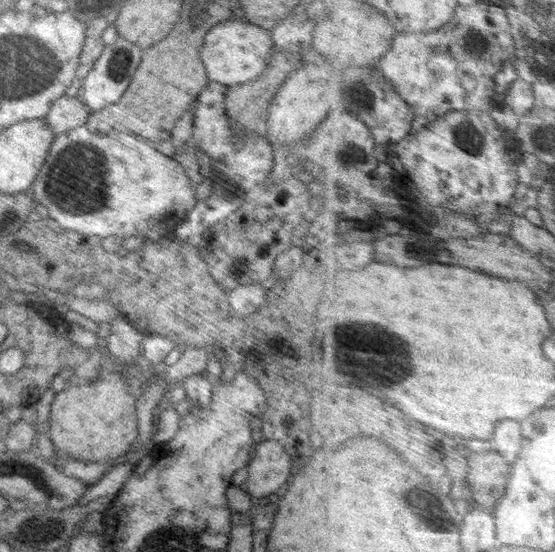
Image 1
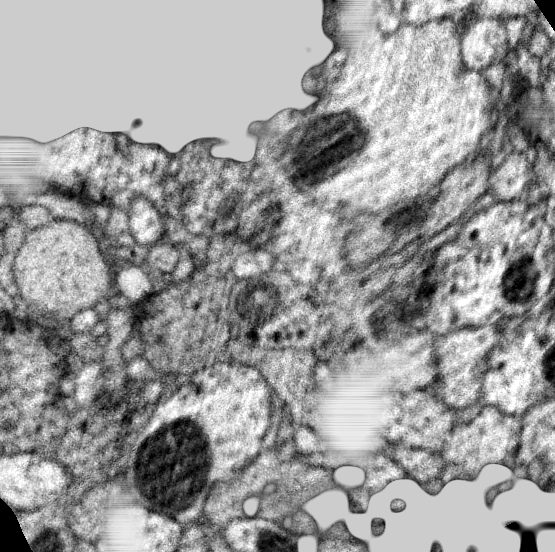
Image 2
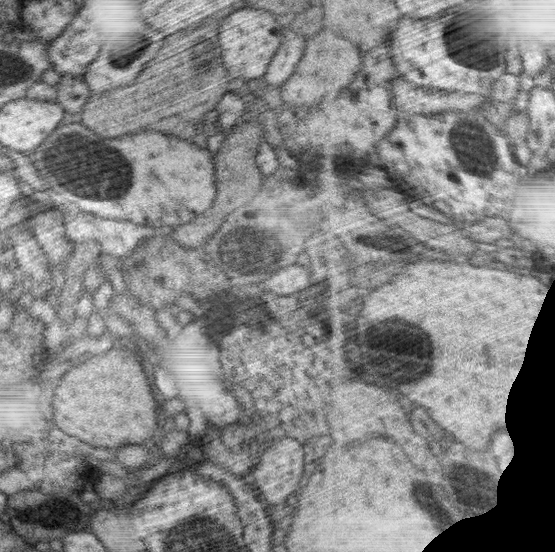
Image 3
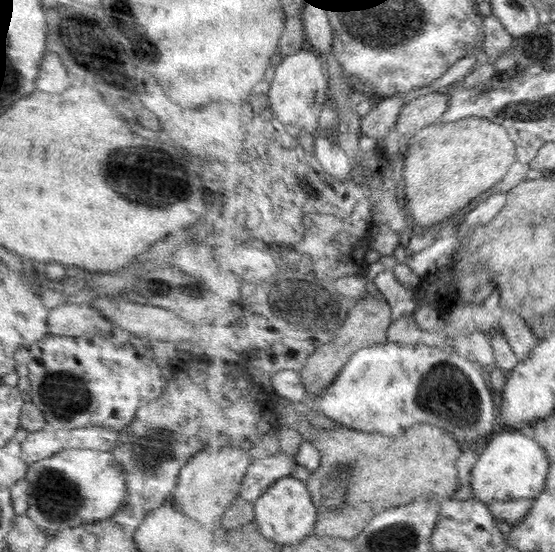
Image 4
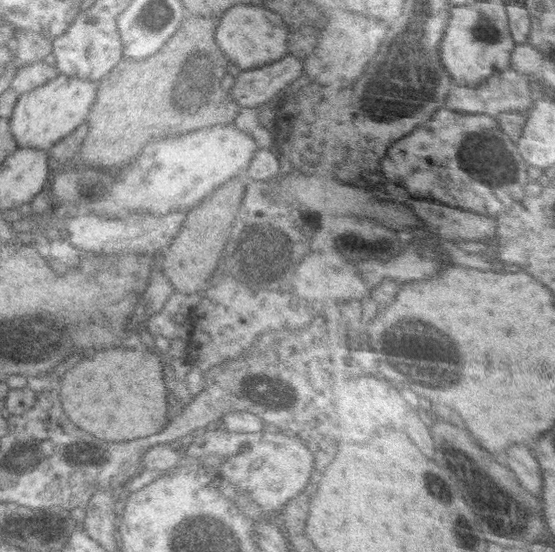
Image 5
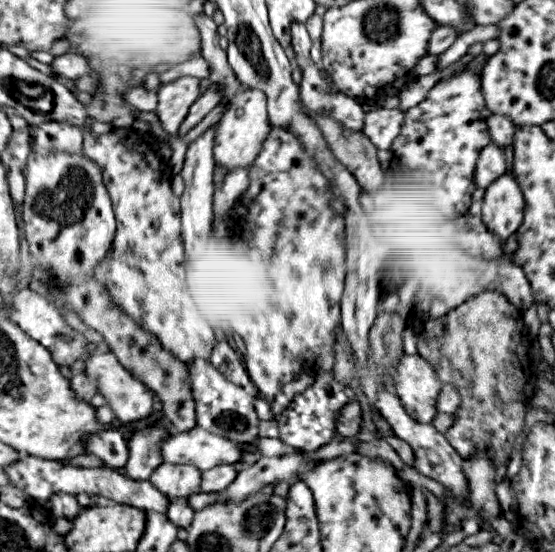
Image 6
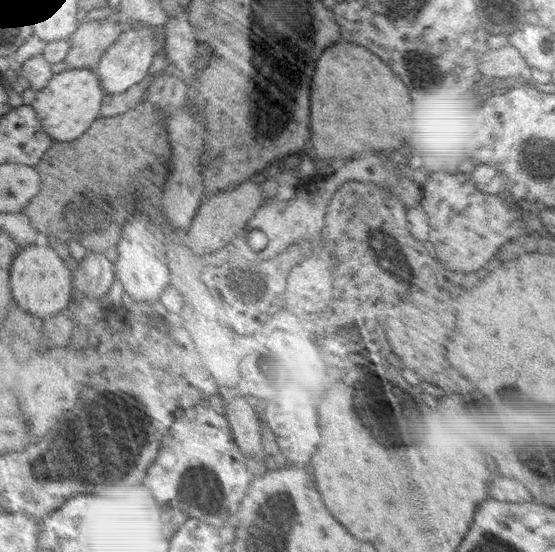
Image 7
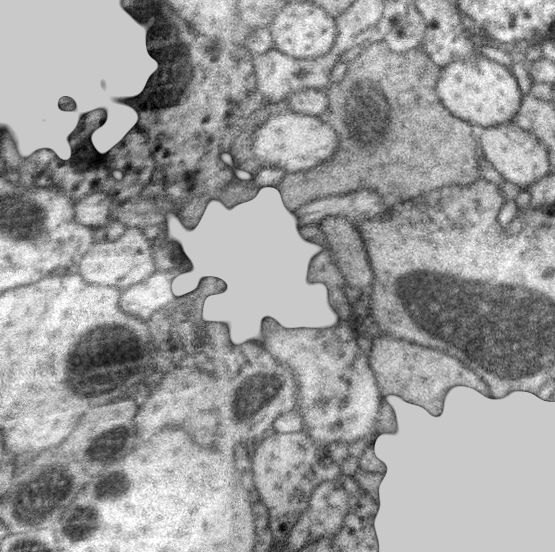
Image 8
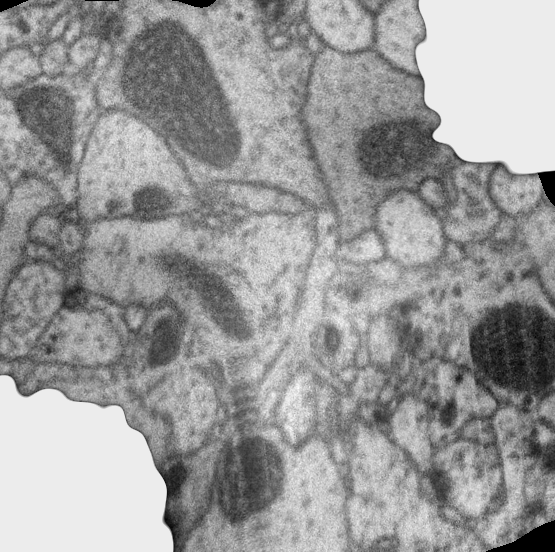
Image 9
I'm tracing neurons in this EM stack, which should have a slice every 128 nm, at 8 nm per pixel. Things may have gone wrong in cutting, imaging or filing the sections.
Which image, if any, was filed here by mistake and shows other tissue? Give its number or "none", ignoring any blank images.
6

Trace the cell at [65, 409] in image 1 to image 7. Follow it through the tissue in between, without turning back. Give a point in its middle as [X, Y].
[358, 107]

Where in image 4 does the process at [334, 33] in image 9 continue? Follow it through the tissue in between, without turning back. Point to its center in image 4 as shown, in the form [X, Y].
[531, 389]

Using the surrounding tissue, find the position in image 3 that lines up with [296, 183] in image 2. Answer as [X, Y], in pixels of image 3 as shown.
[346, 332]

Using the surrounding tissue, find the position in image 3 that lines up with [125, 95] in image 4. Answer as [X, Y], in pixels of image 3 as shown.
[440, 442]

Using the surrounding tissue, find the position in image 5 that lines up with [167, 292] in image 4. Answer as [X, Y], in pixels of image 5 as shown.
[379, 241]

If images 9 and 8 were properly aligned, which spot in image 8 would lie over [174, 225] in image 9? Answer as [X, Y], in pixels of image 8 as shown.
[350, 354]

